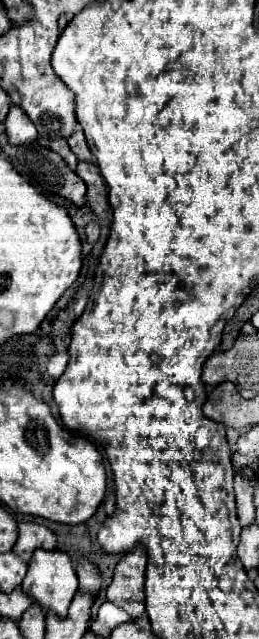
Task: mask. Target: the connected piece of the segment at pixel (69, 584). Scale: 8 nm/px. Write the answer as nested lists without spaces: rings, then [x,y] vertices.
[[[35,550],[31,562],[29,562],[29,570],[27,570],[27,576],[21,584],[21,588],[45,610],[53,610],[57,612],[61,618],[67,616],[67,608],[77,592],[77,574],[75,574],[75,568],[73,568],[73,562],[71,558],[65,554],[65,552],[59,552],[59,550]]]

